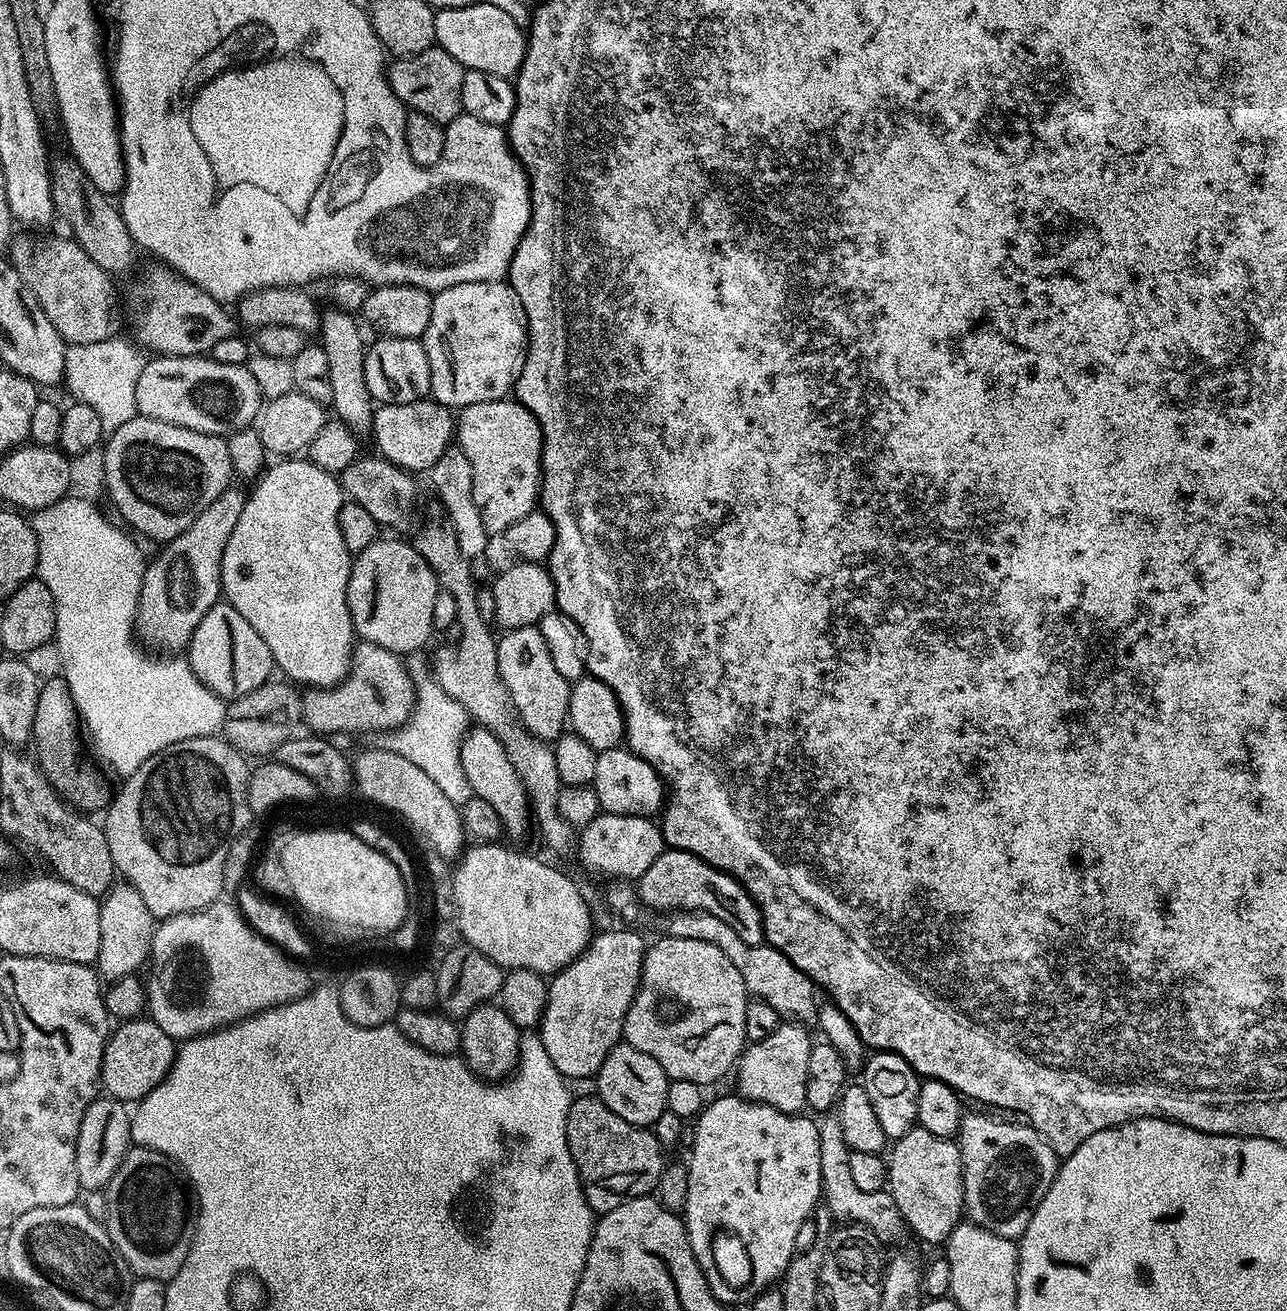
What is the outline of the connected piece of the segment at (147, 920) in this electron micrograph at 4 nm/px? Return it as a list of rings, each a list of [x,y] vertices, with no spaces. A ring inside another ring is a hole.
[[[127,882],[113,883],[100,903],[97,973],[108,982],[137,973],[151,955],[155,925],[155,917],[150,914],[138,890]]]

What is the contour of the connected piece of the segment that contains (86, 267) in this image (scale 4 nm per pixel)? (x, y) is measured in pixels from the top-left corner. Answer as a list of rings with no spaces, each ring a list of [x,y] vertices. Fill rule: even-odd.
[[[71,238],[44,240],[35,244],[32,240],[17,239],[11,245],[11,263],[28,291],[36,295],[46,318],[54,322],[54,330],[65,345],[89,344],[111,340],[116,332],[116,288],[113,277],[82,250]]]

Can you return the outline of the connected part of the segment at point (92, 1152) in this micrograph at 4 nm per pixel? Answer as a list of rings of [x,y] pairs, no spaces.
[[[98,1098],[86,1110],[82,1126],[78,1126],[76,1161],[78,1162],[78,1182],[84,1192],[107,1189],[114,1170],[127,1154],[132,1138],[132,1117],[125,1101],[111,1098]]]

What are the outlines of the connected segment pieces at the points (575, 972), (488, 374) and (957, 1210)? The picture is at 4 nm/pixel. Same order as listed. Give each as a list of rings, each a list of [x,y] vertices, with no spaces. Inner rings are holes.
[[[620,928],[613,932],[597,931],[586,951],[551,977],[546,1006],[540,1016],[538,1035],[542,1046],[546,1046],[546,1054],[550,1054],[550,1062],[554,1062],[554,1066],[569,1081],[584,1080],[587,1076],[588,1079],[595,1077],[602,1062],[606,1062],[606,1054],[610,1054],[615,1044],[621,1043],[624,1019],[640,985],[645,951],[646,940],[636,932],[623,932]]]
[[[504,280],[462,282],[432,297],[430,326],[422,337],[430,362],[431,399],[449,410],[505,399],[524,365],[528,323],[518,294]]]
[[[917,1126],[895,1141],[891,1148],[886,1156],[886,1191],[894,1198],[901,1221],[912,1227],[918,1239],[928,1244],[943,1245],[965,1215],[959,1143],[952,1138],[938,1138],[938,1134],[930,1134],[930,1130]]]

